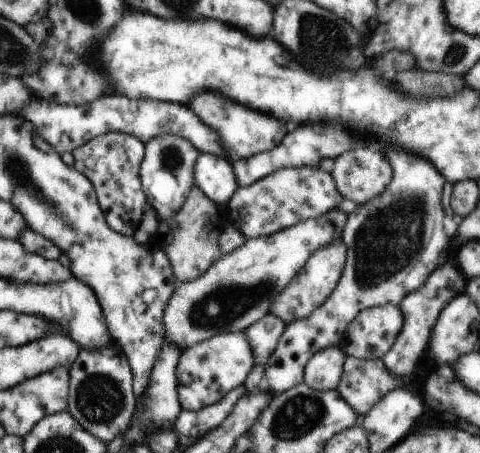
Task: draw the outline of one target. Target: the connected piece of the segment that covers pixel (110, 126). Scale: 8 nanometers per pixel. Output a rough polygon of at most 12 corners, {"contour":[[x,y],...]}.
{"contour":[[102,98],[34,100],[30,120],[58,154],[109,132],[144,144],[170,133],[224,158],[220,135],[188,106]]}

